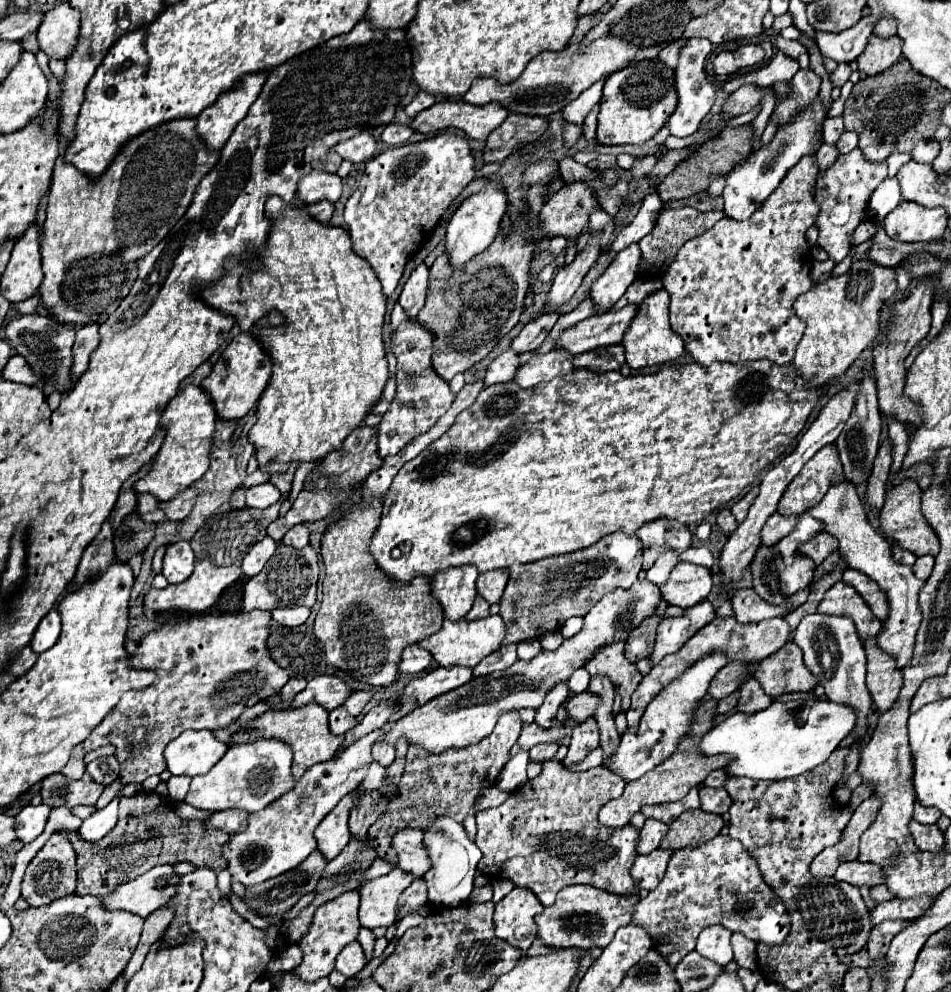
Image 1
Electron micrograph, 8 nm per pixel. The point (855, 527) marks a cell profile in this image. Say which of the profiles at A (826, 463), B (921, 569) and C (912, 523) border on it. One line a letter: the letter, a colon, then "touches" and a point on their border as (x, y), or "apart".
A: touches (823, 496)
B: touches (915, 574)
C: touches (885, 535)

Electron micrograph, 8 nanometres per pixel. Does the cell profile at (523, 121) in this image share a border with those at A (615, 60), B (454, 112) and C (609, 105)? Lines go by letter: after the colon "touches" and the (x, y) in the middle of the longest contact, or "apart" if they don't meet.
A: touches (527, 114)
B: touches (497, 126)
C: apart

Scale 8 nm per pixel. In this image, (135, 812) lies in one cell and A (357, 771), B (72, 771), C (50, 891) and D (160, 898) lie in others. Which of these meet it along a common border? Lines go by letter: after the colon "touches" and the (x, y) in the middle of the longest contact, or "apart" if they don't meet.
A: touches (221, 851)
B: apart
C: touches (75, 862)
D: touches (136, 877)

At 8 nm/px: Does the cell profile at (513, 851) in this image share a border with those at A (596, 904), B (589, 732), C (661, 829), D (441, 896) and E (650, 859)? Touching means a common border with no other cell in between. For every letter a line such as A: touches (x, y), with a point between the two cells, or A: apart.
A: touches (590, 886)
B: touches (566, 767)
C: touches (637, 842)
D: touches (481, 852)
E: touches (632, 875)

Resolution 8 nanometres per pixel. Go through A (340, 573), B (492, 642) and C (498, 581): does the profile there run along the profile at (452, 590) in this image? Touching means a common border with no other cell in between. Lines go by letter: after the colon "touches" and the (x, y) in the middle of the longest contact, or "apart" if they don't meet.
A: touches (435, 601)
B: touches (453, 620)
C: touches (475, 585)

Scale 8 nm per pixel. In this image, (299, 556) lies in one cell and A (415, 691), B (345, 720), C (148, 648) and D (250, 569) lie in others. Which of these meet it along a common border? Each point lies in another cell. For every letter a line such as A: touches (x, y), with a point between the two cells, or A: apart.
A: apart
B: apart
C: touches (255, 610)
D: touches (266, 563)

